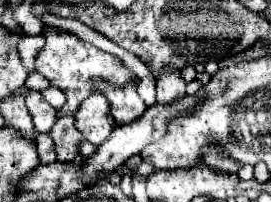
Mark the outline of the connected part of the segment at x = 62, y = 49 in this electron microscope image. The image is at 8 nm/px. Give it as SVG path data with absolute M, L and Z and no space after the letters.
M48 28L48 30L44 30L44 38L46 38L46 46L42 48L42 52L36 58L36 72L40 72L42 76L46 76L50 80L50 84L54 84L66 92L66 104L58 110L58 114L76 112L80 102L86 96L90 96L92 92L96 92L88 82L94 76L100 76L112 84L126 84L128 80L134 78L134 74L128 68L124 68L116 56L102 52L96 46L84 44L74 34L62 32L58 28Z

